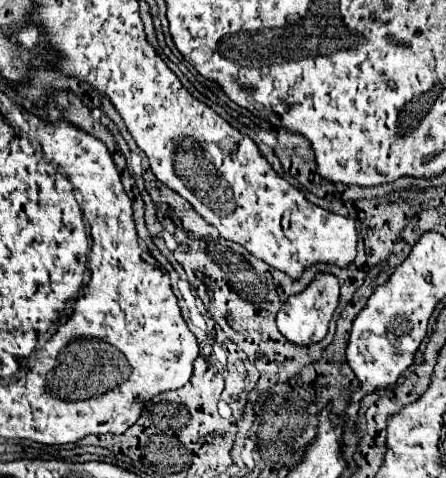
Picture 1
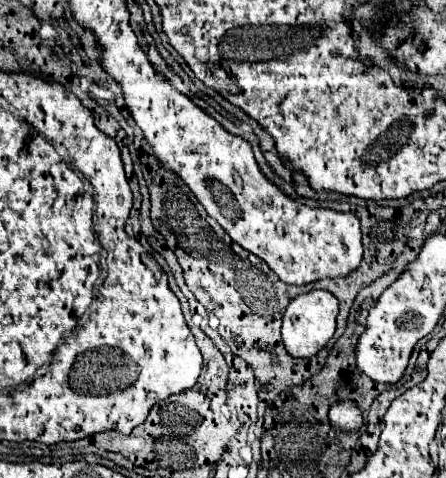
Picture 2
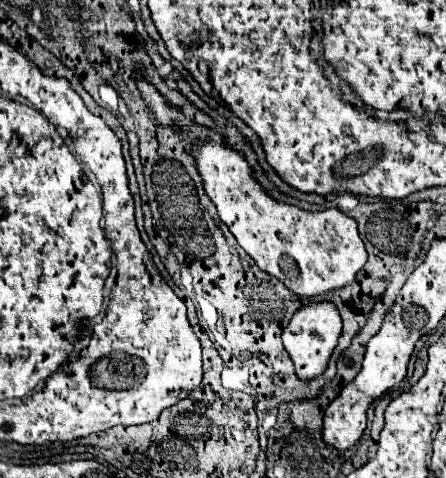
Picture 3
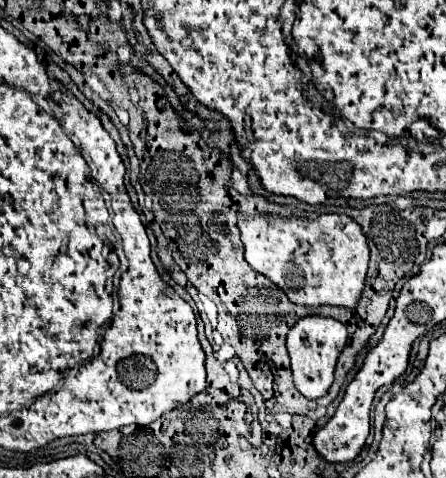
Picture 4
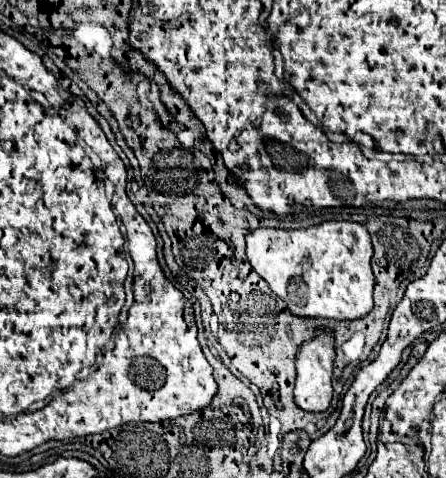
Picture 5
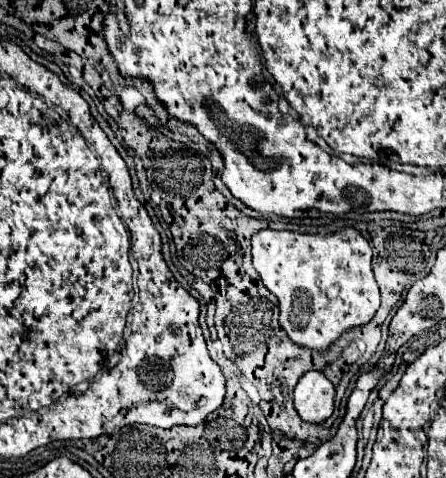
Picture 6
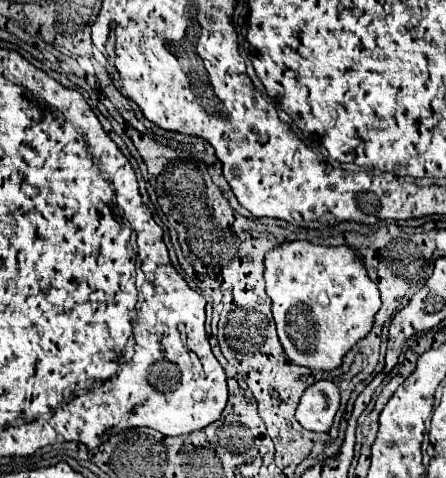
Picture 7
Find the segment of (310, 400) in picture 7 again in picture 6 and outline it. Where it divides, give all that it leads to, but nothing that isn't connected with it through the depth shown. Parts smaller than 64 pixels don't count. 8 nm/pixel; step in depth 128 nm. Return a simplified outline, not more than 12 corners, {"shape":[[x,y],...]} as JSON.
{"shape":[[320,370],[302,374],[294,406],[306,422],[334,410],[334,386]]}

